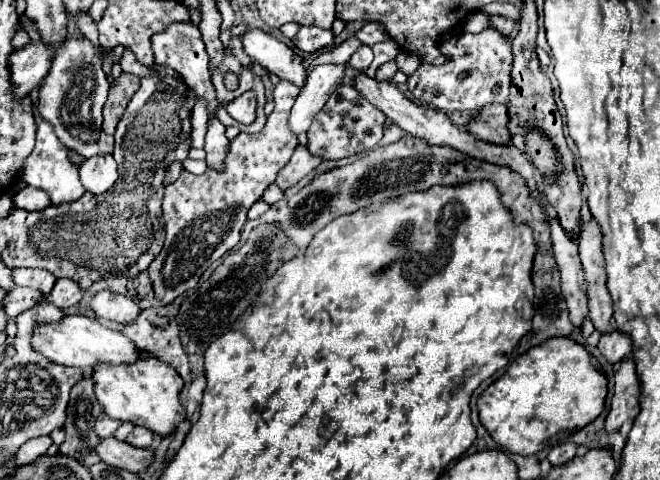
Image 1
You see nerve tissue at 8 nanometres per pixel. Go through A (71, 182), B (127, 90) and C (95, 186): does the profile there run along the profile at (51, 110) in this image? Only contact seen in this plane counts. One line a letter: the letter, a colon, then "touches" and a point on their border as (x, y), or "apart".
A: touches (56, 135)
B: touches (102, 113)
C: touches (98, 154)

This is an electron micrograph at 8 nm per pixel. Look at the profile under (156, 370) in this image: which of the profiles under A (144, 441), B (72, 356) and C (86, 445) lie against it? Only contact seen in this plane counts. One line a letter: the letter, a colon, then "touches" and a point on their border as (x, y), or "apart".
A: touches (147, 429)
B: touches (119, 364)
C: touches (95, 394)

